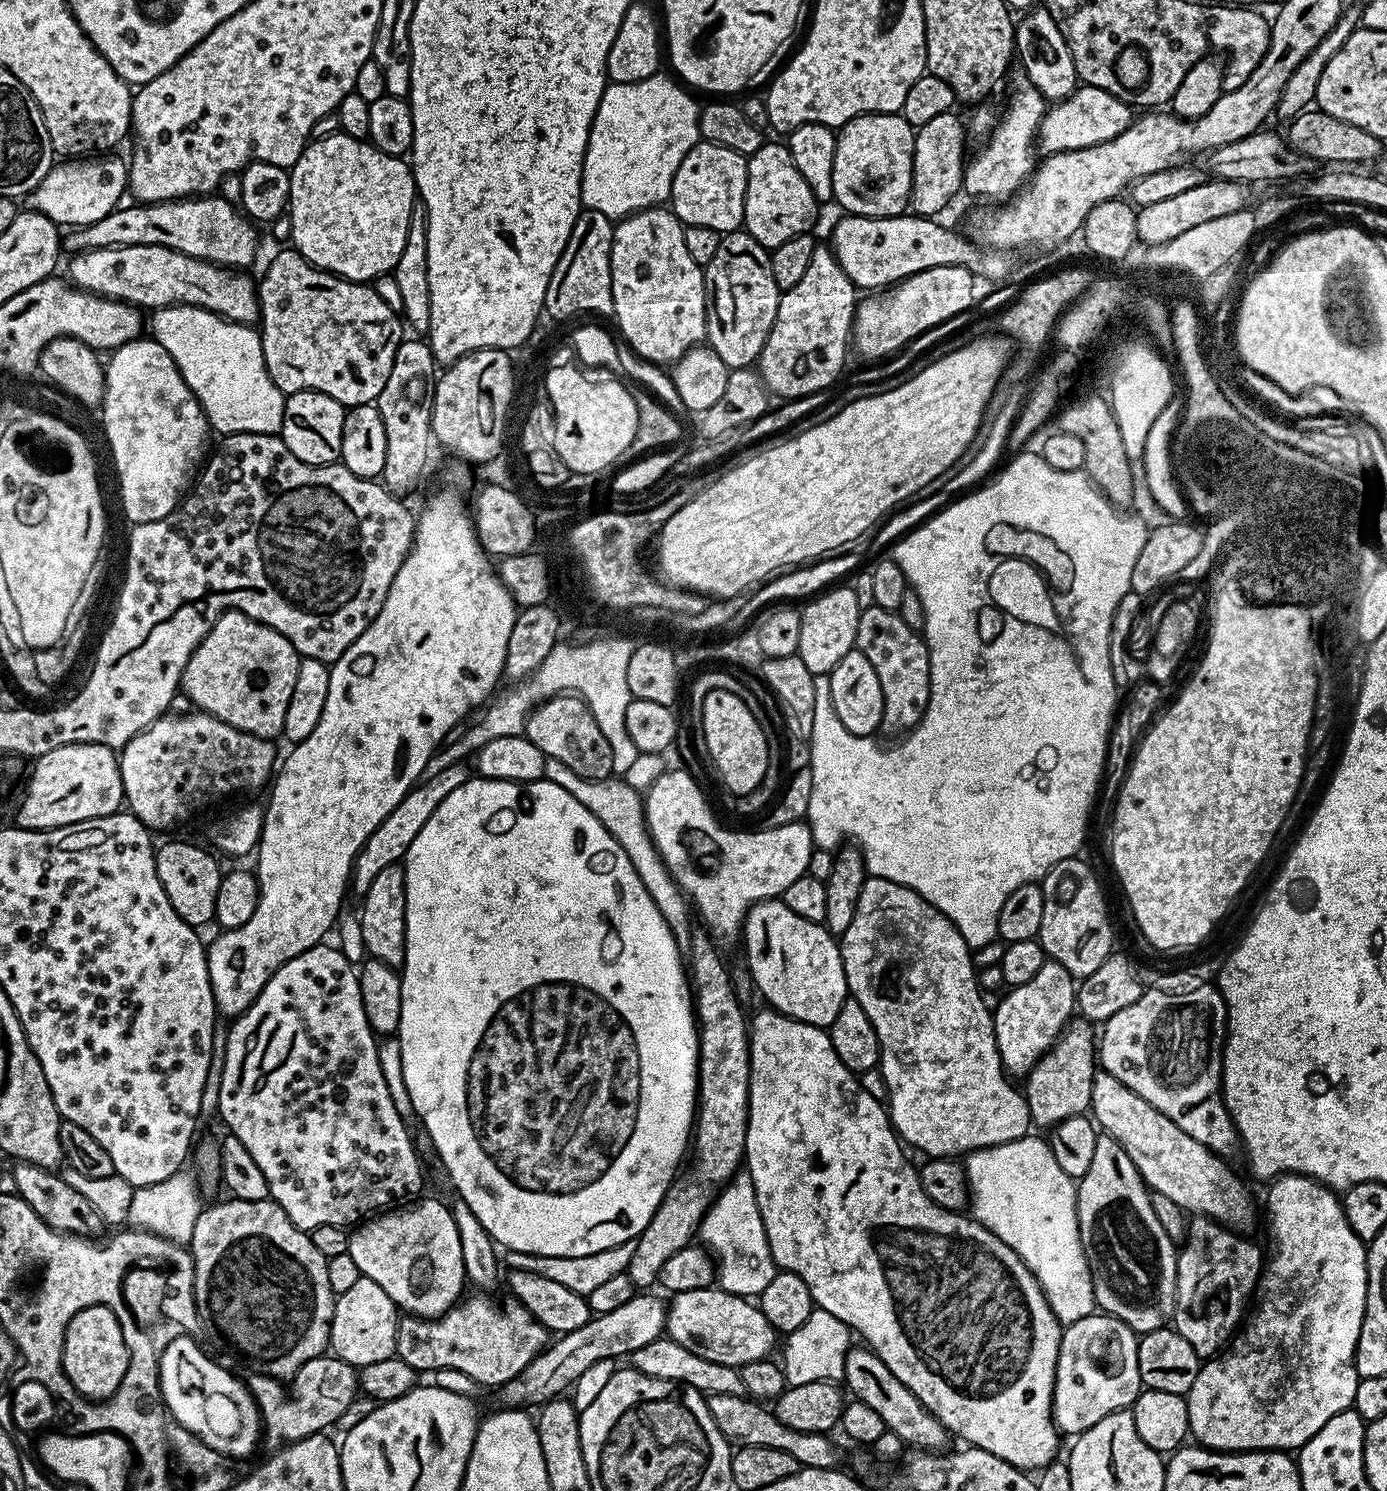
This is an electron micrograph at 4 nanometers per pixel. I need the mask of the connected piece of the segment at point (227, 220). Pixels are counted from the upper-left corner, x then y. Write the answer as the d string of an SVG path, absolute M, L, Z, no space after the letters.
M219 194L133 205L133 208L117 207L116 211L106 214L106 218L98 218L93 224L73 227L69 231L72 233L63 237L63 251L73 254L110 247L166 246L233 270L248 270L256 260L257 225L233 201Z

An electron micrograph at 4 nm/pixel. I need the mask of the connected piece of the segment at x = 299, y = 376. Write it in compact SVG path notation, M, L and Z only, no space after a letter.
M295 247L281 248L284 249L269 262L264 277L258 280L258 331L266 370L274 386L285 394L321 392L344 405L345 409L373 403L382 394L386 378L390 378L394 354L398 354L400 341L406 336L401 317L390 310L382 298L378 298L375 287L364 282L344 280L333 272L315 268Z

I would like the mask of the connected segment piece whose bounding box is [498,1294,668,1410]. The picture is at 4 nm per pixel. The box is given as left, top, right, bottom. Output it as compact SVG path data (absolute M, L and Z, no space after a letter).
M635 1294L628 1302L618 1306L616 1310L600 1315L593 1315L592 1319L586 1322L586 1326L580 1327L578 1330L570 1330L563 1333L559 1338L553 1339L544 1351L539 1352L530 1362L530 1366L526 1366L526 1370L522 1370L510 1382L500 1385L498 1395L500 1395L501 1405L504 1408L514 1408L517 1410L527 1409L527 1404L536 1404L542 1406L547 1400L555 1400L571 1386L575 1380L580 1380L599 1360L612 1360L615 1356L631 1357L634 1350L642 1350L642 1346L646 1346L650 1342L654 1342L665 1331L666 1321L668 1319L668 1310L665 1301L660 1301L656 1296L648 1296L652 1294Z

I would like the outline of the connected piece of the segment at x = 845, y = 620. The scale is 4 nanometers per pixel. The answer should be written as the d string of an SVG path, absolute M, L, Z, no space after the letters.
M832 586L821 591L815 598L809 599L809 604L800 612L802 634L798 638L798 654L802 662L806 662L806 670L813 674L831 672L856 646L858 618L862 609L858 606L858 598L851 586L838 587Z

